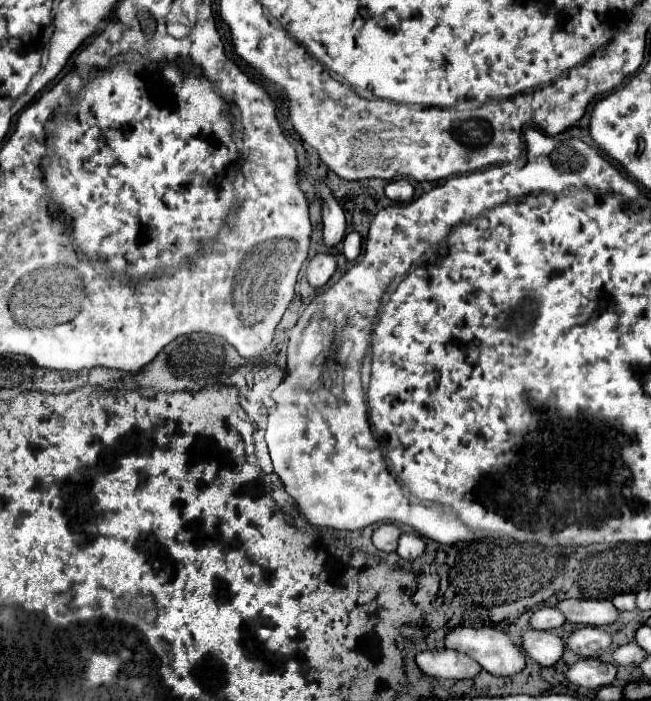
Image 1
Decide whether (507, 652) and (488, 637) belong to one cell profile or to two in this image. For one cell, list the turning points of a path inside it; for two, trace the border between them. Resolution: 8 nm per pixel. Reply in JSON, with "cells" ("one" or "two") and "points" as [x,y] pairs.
{"cells":"one","points":[[495,646]]}

